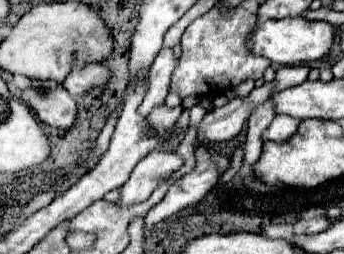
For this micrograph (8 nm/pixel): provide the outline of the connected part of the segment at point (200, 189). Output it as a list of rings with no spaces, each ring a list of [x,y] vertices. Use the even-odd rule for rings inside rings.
[[[198,146],[196,150],[196,168],[178,178],[166,192],[166,196],[162,198],[162,202],[158,202],[144,218],[144,238],[150,238],[152,228],[162,222],[164,218],[184,210],[190,204],[200,202],[210,188],[214,188],[214,184],[218,182],[220,174],[216,168],[216,164],[210,160],[210,152],[212,148],[206,146]]]

